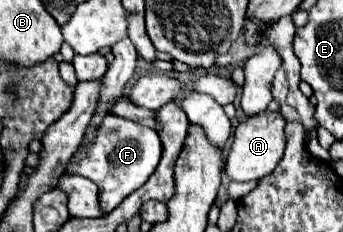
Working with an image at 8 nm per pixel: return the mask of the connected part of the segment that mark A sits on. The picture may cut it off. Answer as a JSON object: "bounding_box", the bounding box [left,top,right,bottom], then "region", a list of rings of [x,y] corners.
{"bounding_box":[227,111,285,181],"region":[[[263,111],[247,117],[237,129],[227,155],[227,175],[233,181],[257,181],[269,175],[285,151],[285,117],[279,111]]]}

